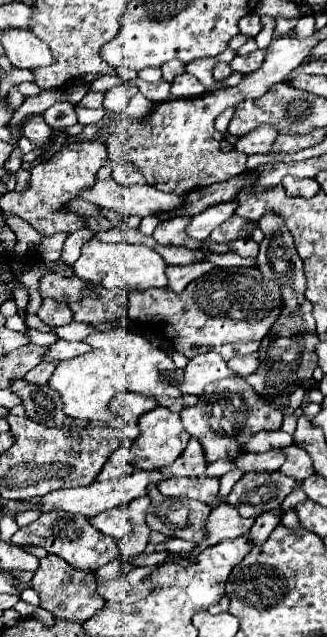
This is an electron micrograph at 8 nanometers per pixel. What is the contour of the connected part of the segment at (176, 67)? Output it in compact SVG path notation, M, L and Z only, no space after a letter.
M171 60L171 62L161 64L161 72L163 72L163 78L165 78L167 82L173 82L175 76L179 76L179 74L185 72L185 64L179 62L179 60Z

